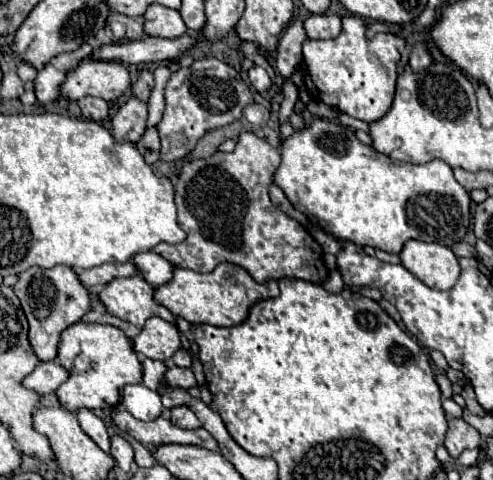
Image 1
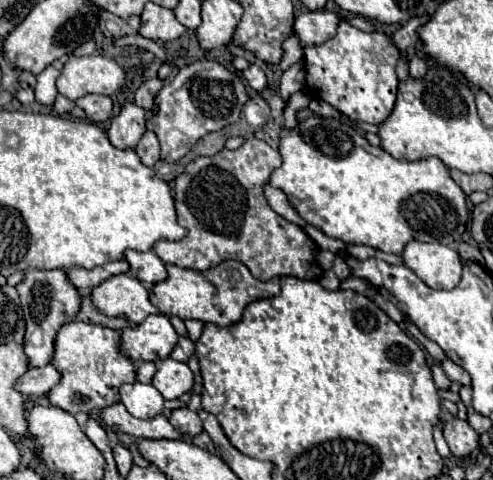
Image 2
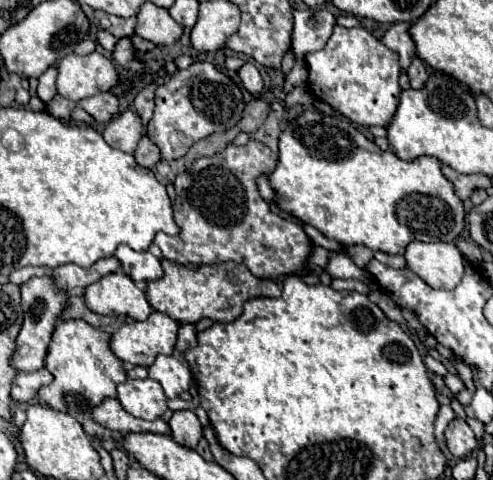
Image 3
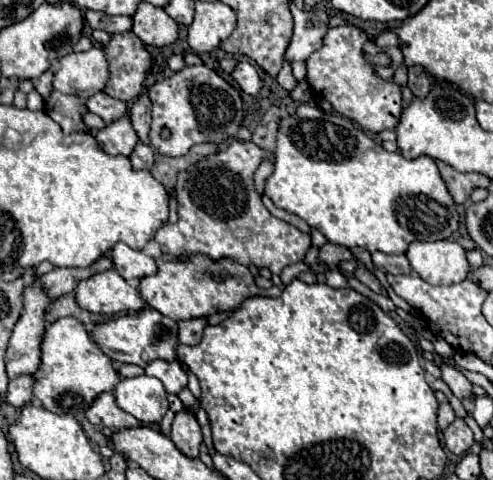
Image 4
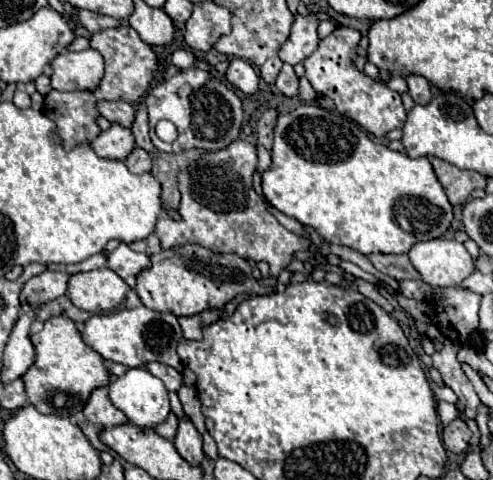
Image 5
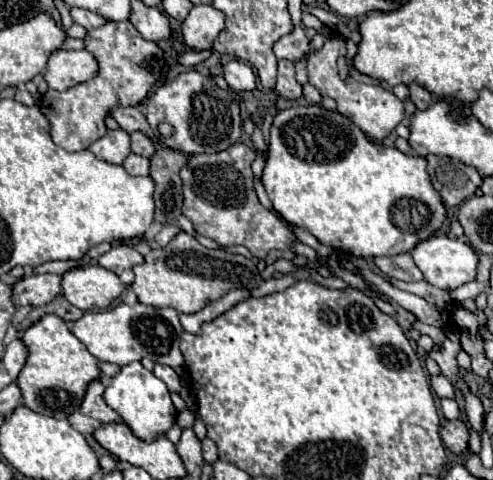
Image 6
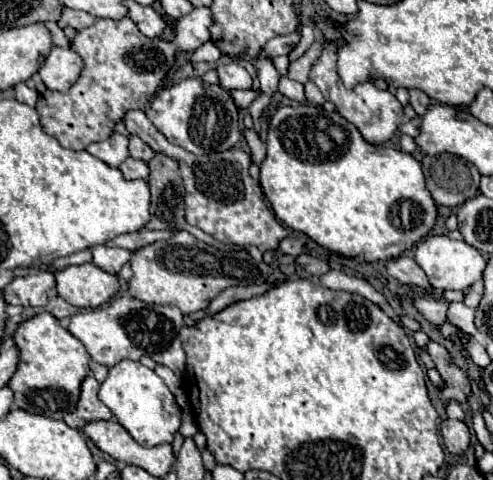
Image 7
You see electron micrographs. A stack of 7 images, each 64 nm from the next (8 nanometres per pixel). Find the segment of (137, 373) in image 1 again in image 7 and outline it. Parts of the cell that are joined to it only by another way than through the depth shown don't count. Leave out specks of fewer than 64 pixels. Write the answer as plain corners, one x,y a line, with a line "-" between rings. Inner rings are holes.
40,312
24,320
12,334
12,340
20,352
20,364
12,380
6,384
14,392
14,404
30,414
50,416
56,420
74,412
80,396
80,382
90,370
86,348
48,312

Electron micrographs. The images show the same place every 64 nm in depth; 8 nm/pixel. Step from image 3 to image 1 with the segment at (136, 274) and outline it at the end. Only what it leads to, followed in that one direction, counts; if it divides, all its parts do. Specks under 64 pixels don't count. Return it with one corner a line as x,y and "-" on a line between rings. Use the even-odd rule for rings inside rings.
152,250
150,252
138,252
136,256
132,256
132,262
136,264
136,268
144,276
144,280
154,288
160,284
166,284
172,278
174,266

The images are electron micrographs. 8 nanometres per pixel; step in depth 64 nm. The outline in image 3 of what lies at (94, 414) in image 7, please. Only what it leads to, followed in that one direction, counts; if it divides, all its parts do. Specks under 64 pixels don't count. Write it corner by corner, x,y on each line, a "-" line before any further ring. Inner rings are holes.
106,398
102,404
98,404
92,410
92,420
96,424
102,424
108,430
118,430
122,434
126,432
156,432
156,434
170,434
170,426
158,418
158,420
140,420
130,416
116,398

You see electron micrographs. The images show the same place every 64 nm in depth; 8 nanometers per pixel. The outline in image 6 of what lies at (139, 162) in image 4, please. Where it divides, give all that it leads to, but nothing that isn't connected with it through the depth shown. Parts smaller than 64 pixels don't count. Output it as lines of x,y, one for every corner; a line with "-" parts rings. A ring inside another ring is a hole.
130,154
122,168
130,174
130,176
148,176
148,168
150,168
150,160
144,158
144,156
138,156
138,154

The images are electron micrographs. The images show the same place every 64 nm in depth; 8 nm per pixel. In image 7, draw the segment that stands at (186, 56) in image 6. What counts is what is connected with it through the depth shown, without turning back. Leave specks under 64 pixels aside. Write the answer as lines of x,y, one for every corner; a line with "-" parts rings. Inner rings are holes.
206,42
192,54
192,62
216,62
220,58
222,58
222,54
218,52
214,42

